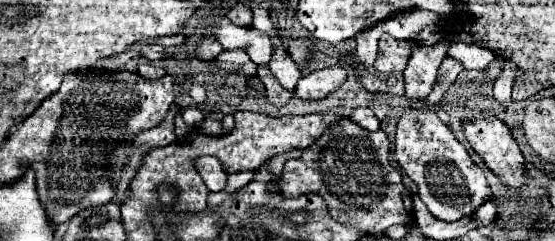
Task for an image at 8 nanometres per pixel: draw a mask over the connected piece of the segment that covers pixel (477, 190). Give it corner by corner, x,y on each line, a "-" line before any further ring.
407,107
403,111
395,135
395,159
417,183
417,193
427,209
443,221
457,221
463,215
471,215
491,195
483,171
475,165
467,149
453,137
437,113
429,109

